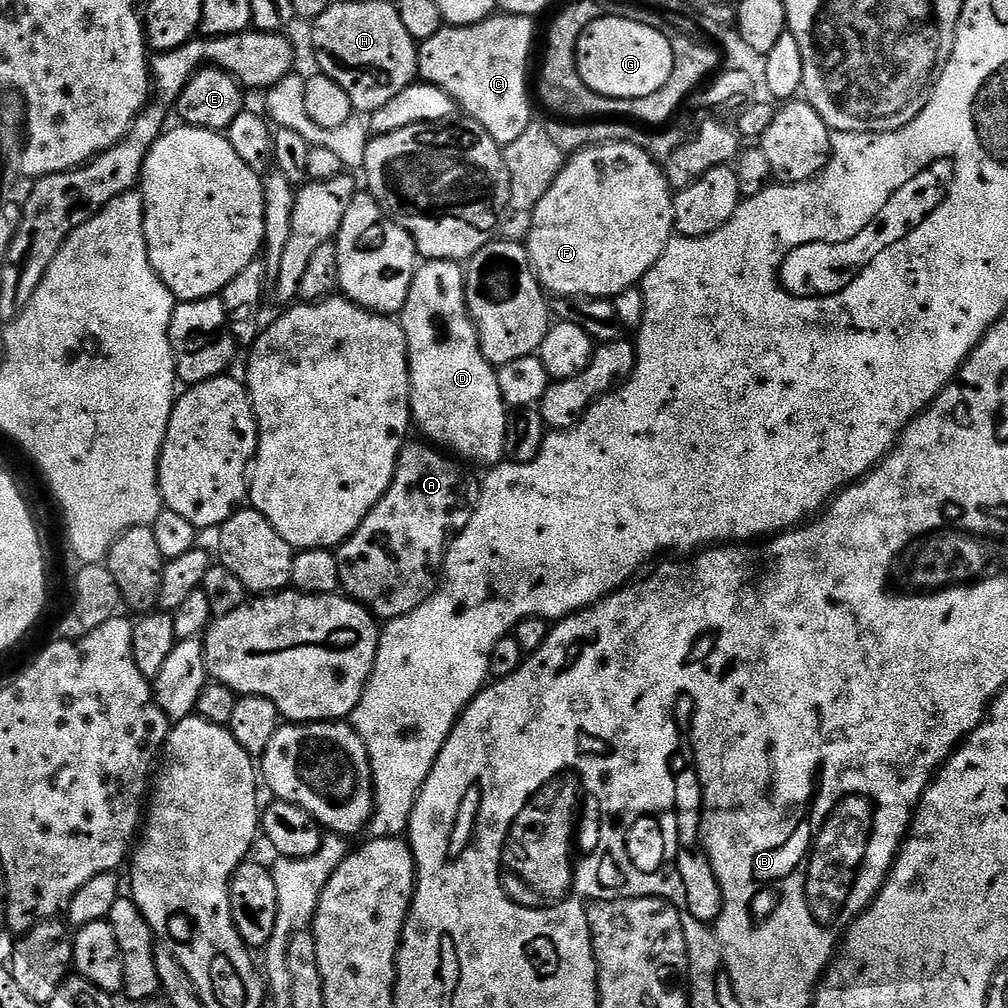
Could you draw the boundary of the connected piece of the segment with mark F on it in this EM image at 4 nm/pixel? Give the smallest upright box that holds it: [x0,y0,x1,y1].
[526,144,676,298]

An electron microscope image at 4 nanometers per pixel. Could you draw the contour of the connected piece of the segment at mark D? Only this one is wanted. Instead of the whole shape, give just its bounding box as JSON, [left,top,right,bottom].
[398,261,510,466]

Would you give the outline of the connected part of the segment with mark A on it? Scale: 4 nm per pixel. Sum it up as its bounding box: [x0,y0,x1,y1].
[335,443,481,618]

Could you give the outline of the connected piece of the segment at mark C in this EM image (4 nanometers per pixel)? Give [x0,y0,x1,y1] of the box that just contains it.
[416,14,536,146]

